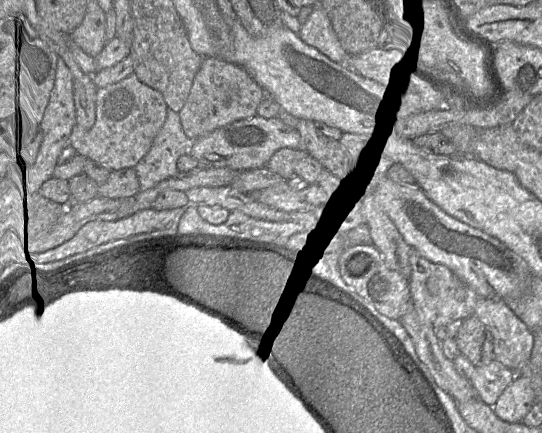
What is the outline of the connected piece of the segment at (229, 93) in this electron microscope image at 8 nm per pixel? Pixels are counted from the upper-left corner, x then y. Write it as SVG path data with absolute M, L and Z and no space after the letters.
M204 57L190 94L179 111L182 128L189 138L196 138L238 120L251 118L265 96L272 98L242 66L217 57Z

